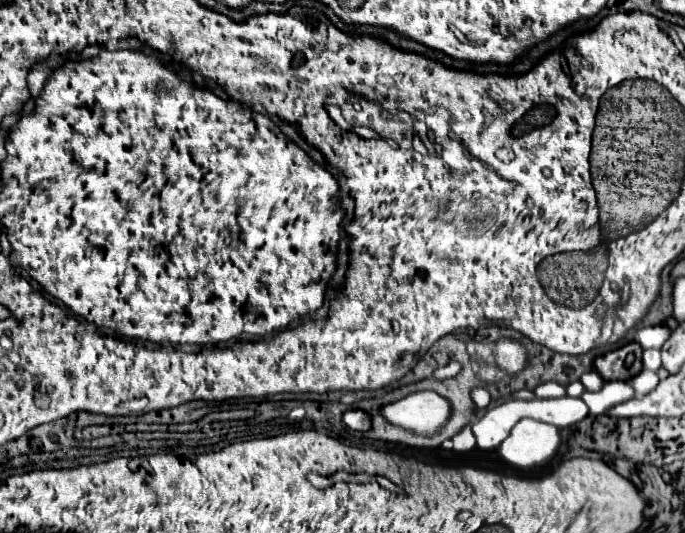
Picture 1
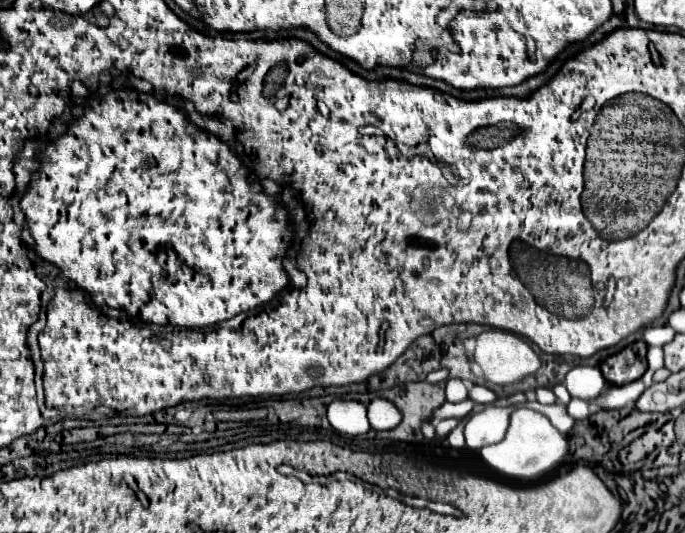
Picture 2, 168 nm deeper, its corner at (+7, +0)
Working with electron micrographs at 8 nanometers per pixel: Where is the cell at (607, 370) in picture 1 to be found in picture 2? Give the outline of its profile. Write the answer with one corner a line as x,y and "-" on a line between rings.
635,342
627,348
623,348
621,352
609,356
607,360
603,360
599,368
601,368
605,380
615,386
639,380
647,368
645,348
641,342

